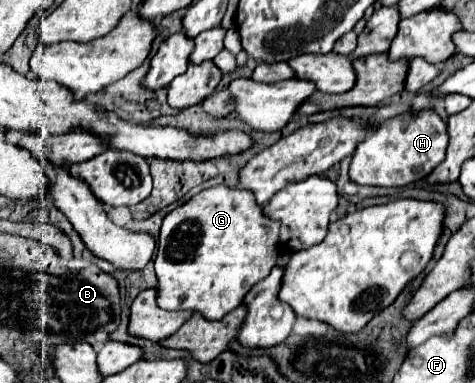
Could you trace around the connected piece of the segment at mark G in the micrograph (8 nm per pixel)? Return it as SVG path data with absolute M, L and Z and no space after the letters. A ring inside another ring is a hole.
M224 185L200 191L188 203L176 207L164 217L154 259L158 279L158 307L168 311L194 311L208 321L222 319L226 313L236 309L242 303L244 295L276 265L278 229L280 223L272 223L272 219L262 215L262 209L256 207L250 191L236 191Z

